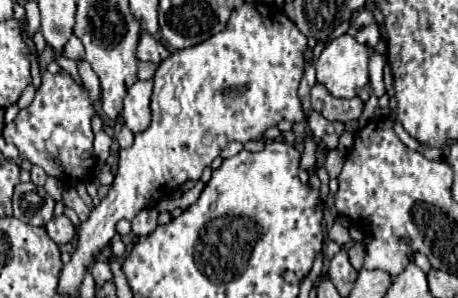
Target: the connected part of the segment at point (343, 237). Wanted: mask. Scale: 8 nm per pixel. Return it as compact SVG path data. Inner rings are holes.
M337 222L331 226L331 229L328 232L328 238L340 246L351 241L349 229L345 228L345 226L341 226L341 224L337 224Z

